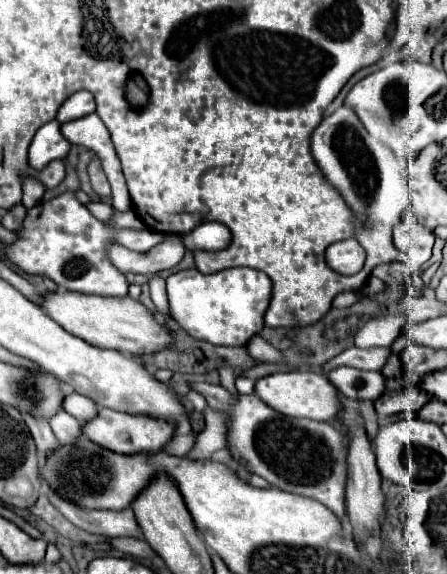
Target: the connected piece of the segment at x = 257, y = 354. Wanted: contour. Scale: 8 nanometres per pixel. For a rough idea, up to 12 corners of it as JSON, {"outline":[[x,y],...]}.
{"outline":[[258,335],[247,350],[260,362],[280,363],[281,352]]}

